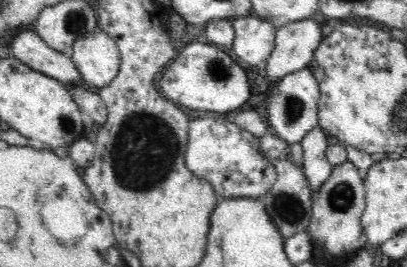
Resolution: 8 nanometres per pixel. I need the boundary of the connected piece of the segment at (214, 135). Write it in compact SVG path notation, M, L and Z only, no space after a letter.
M229 116L217 119L198 117L188 120L188 123L189 136L184 156L186 167L192 174L210 182L219 198L263 198L271 190L273 182L277 180L277 171L273 168L273 163L263 154L258 137L237 126Z

